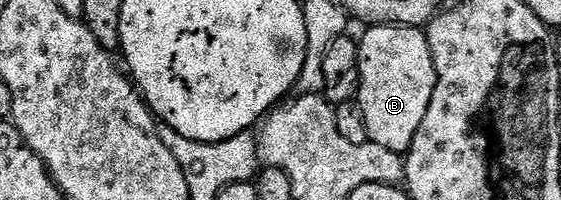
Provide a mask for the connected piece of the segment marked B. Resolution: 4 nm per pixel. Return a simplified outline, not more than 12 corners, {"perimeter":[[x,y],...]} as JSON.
{"perimeter":[[370,26],[356,101],[404,155],[437,87],[424,29]]}

